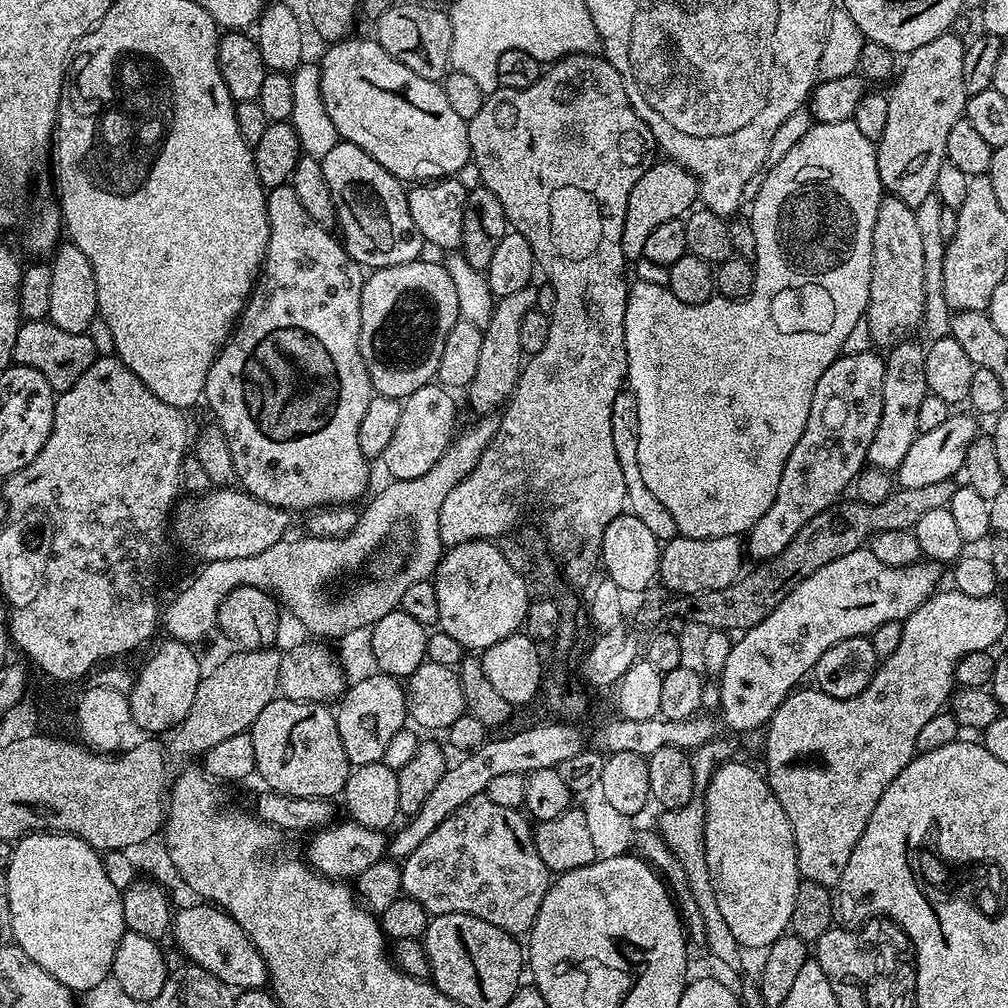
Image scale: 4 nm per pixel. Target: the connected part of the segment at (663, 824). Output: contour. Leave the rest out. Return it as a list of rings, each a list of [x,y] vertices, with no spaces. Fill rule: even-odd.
[[[695,798],[687,802],[680,809],[670,809],[661,811],[658,831],[662,839],[665,840],[666,846],[670,848],[674,856],[678,858],[678,862],[682,864],[682,869],[686,870],[686,878],[689,880],[689,888],[693,892],[694,902],[698,902],[699,913],[702,914],[703,921],[706,926],[706,934],[708,942],[707,951],[717,958],[722,958],[723,962],[729,965],[735,965],[736,959],[740,956],[741,941],[734,938],[734,934],[730,934],[730,926],[726,926],[726,918],[722,918],[722,910],[718,910],[718,898],[714,898],[714,886],[710,878],[710,870],[706,866],[706,850],[704,849],[704,801]]]

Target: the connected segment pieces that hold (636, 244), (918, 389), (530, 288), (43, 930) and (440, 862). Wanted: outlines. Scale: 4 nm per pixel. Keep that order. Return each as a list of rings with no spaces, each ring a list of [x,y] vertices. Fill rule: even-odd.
[[[667,158],[653,162],[646,170],[646,174],[638,178],[636,192],[638,200],[640,196],[640,212],[633,211],[622,230],[622,254],[628,262],[635,262],[643,257],[646,238],[650,238],[654,229],[662,226],[662,222],[681,219],[698,200],[696,179],[682,165],[675,164]]]
[[[909,338],[887,349],[882,378],[882,418],[878,421],[878,431],[874,434],[868,451],[868,464],[871,467],[891,473],[895,473],[902,458],[906,458],[910,446],[914,446],[920,435],[918,409],[922,406],[922,398],[930,395],[926,386],[926,348],[923,343],[915,344],[914,341]]]
[[[532,284],[522,287],[517,293],[497,299],[491,318],[482,330],[482,350],[478,350],[478,370],[474,370],[474,378],[466,389],[466,395],[476,414],[495,413],[516,389],[522,367],[522,357],[525,355],[523,347],[519,345],[520,322],[524,314],[535,309],[536,302],[537,287]]]
[[[31,832],[29,836],[21,836],[19,840],[15,841],[12,857],[6,867],[6,875],[8,877],[10,914],[12,915],[12,940],[17,947],[25,951],[38,966],[42,966],[42,969],[46,970],[46,974],[52,975],[54,979],[71,988],[76,994],[85,994],[92,986],[98,985],[98,982],[102,982],[104,978],[109,976],[115,951],[118,950],[120,939],[124,936],[126,929],[122,918],[121,889],[116,888],[114,882],[110,882],[110,878],[106,878],[101,853],[86,842],[82,842],[82,838],[68,836],[65,832]]]
[[[487,794],[470,798],[402,861],[403,895],[422,905],[429,917],[474,914],[490,926],[527,934],[550,883],[548,867],[534,846],[533,831],[523,811],[494,806]]]

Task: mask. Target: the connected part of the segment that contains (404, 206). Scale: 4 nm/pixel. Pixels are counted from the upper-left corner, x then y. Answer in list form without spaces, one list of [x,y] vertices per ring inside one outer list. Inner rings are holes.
[[[343,142],[336,143],[319,162],[334,198],[339,235],[355,264],[375,270],[420,259],[425,242],[410,218],[408,192],[397,176],[374,162],[366,150]]]

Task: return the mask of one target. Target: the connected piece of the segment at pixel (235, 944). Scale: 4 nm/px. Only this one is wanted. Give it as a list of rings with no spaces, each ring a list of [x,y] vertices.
[[[208,902],[195,903],[173,915],[170,936],[176,939],[178,951],[188,962],[197,964],[202,970],[210,970],[214,978],[233,990],[263,989],[269,983],[268,967],[246,930],[221,908]]]

